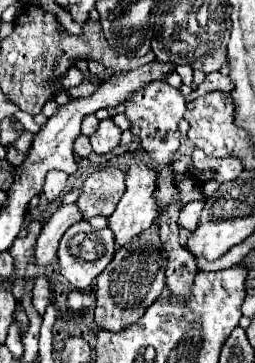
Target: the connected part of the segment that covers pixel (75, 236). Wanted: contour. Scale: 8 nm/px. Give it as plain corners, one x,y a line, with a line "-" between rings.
86,220
76,222
74,226
70,226
70,230
66,230
66,234
60,240
58,246
58,262
60,262
60,274
78,290
84,290
92,284
92,280
108,266
108,262
112,260
116,252
114,246
114,234
110,228
104,230
94,230

